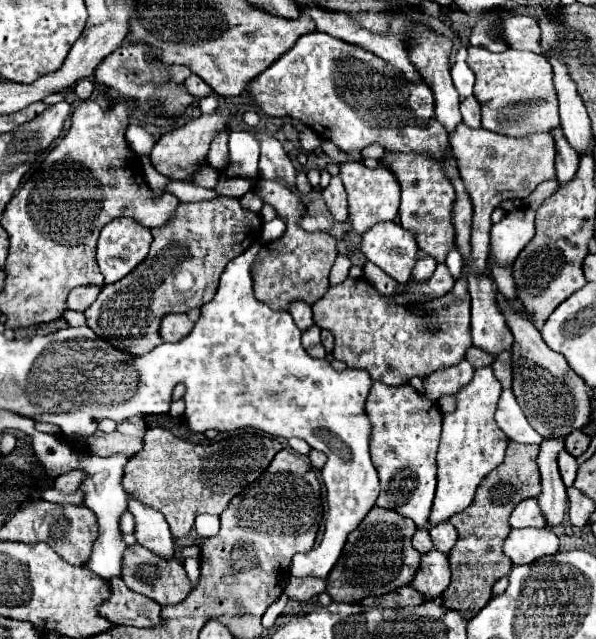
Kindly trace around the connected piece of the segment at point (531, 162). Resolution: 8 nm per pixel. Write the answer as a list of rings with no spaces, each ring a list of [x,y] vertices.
[[[460,124],[456,132],[450,136],[450,148],[458,162],[460,178],[474,206],[472,238],[470,238],[472,250],[470,250],[470,262],[466,264],[466,270],[476,276],[482,276],[488,266],[490,228],[492,228],[490,214],[504,200],[516,200],[516,198],[524,200],[540,182],[556,178],[554,136],[550,132],[542,132],[542,134],[528,134],[524,138],[512,138],[484,128],[474,130],[468,128],[466,124]]]

